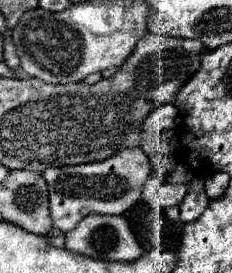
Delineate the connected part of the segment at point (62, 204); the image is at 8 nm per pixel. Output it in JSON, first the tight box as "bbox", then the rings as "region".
{"bbox":[42,147,151,232],"region":[[[139,147],[126,148],[102,162],[48,168],[42,172],[50,192],[50,214],[54,228],[70,232],[88,214],[124,214],[140,200],[142,186],[151,174],[148,157]]]}

